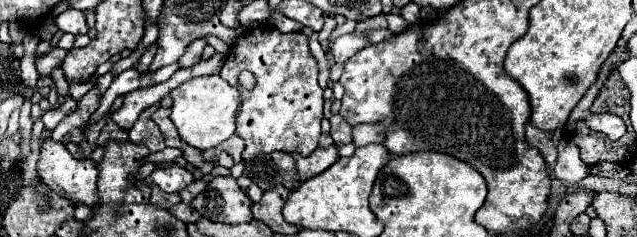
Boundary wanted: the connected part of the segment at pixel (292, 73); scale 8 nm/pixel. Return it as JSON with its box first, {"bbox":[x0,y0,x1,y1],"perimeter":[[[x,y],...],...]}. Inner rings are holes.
{"bbox":[220,26,322,160],"perimeter":[[[272,26],[252,28],[228,50],[220,76],[242,94],[236,134],[246,142],[244,160],[274,150],[298,152],[302,156],[316,150],[322,122],[322,88],[318,84],[316,60],[308,50],[308,36],[302,32],[284,34],[276,28],[272,30]],[[242,70],[250,70],[256,76],[254,90],[244,90],[238,84]]]}

